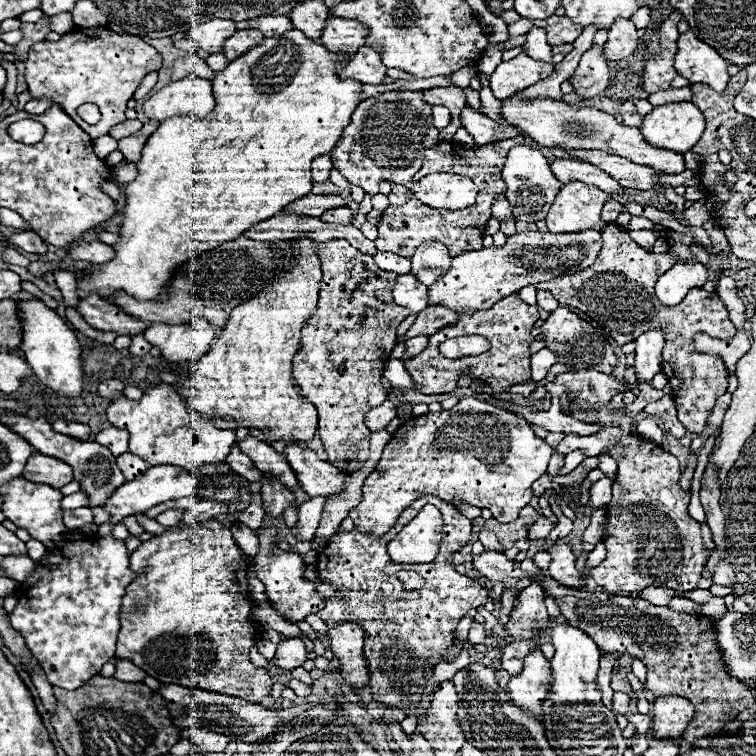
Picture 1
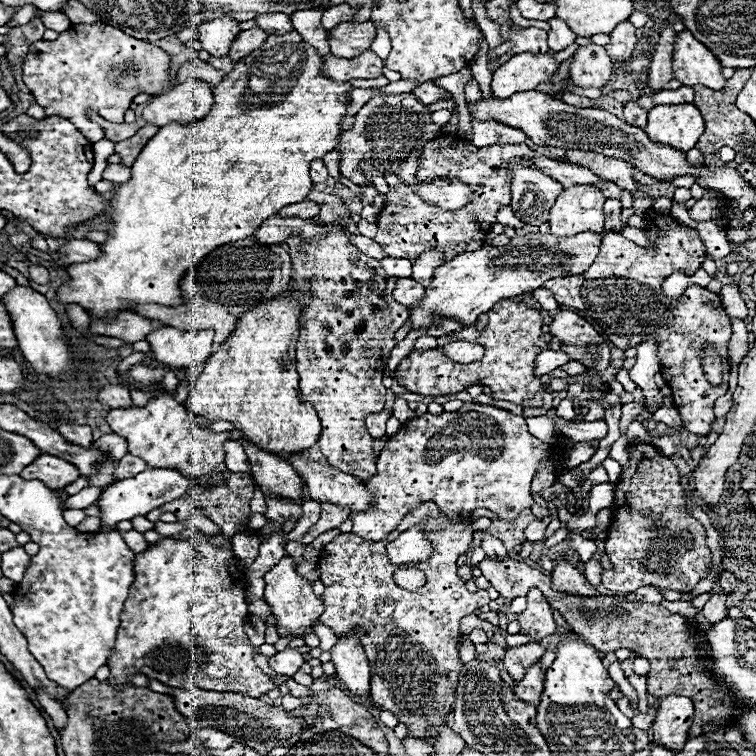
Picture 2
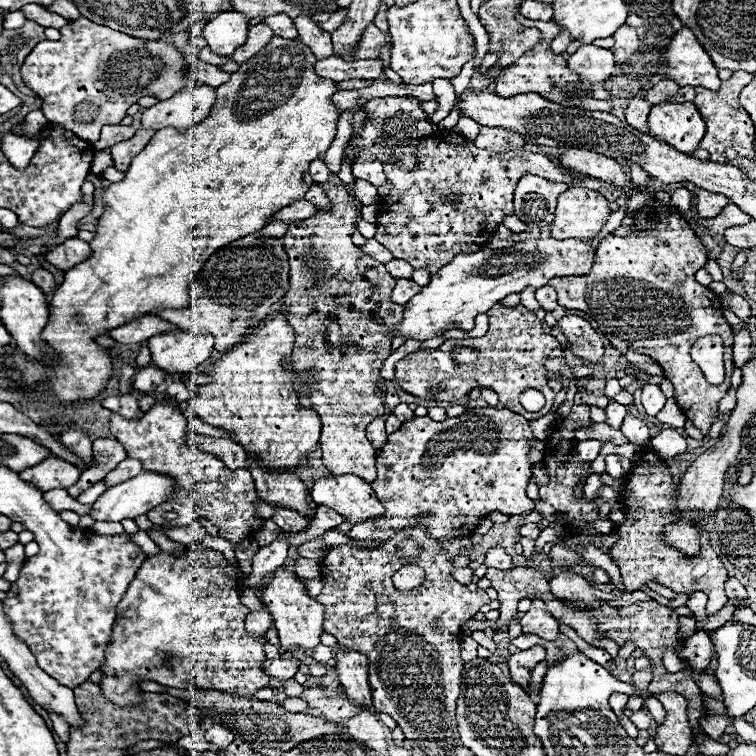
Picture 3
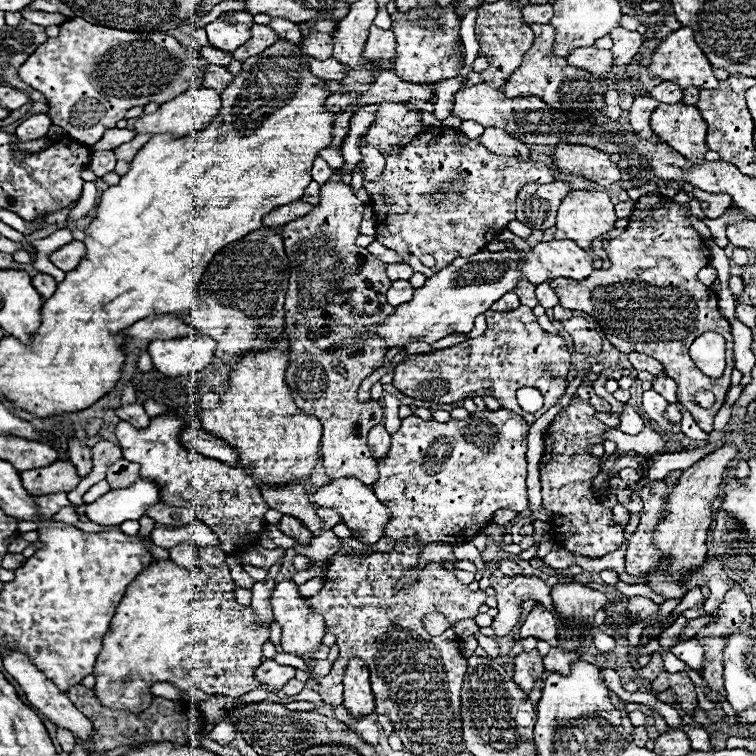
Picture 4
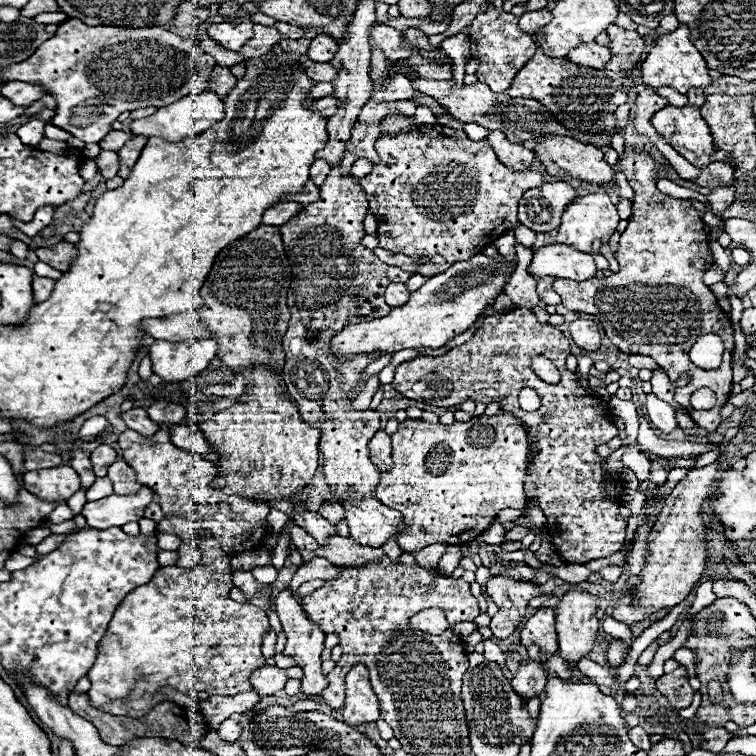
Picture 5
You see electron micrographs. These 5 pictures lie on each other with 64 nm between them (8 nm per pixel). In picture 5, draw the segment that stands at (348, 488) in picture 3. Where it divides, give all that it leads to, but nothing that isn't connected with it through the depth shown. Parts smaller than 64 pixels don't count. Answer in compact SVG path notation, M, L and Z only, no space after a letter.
M350 498L342 502L346 510L346 522L350 526L350 536L362 544L380 548L386 542L396 542L398 530L402 526L402 516L396 510L390 510L376 498Z

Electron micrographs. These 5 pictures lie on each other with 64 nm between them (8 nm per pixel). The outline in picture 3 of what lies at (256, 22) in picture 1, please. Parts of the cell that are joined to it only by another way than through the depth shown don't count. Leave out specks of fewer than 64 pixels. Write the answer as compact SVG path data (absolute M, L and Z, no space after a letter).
M286 14L268 16L268 18L264 18L264 22L274 30L276 36L282 36L282 38L298 38L298 32L296 32L296 26L294 26L294 20L288 18Z

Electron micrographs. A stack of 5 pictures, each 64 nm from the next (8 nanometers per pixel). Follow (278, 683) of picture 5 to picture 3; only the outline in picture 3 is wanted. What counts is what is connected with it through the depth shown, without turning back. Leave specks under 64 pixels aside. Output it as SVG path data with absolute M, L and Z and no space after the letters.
M282 658L264 660L262 672L274 680L286 682L286 680L294 678L294 674L298 672L298 660L296 658L292 658L292 660L282 660Z

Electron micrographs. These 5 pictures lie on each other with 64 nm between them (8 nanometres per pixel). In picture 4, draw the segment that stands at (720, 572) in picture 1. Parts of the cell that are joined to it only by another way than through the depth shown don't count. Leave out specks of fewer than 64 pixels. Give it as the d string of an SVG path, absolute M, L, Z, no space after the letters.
M734 586L726 592L724 602L710 614L714 620L704 626L696 638L726 638L752 626L752 606L742 586Z

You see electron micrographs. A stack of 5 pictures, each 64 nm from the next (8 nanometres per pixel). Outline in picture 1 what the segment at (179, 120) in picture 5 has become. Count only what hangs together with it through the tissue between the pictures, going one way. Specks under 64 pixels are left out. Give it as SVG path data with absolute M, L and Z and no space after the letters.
M186 76L184 80L172 82L162 90L152 92L144 104L144 114L148 120L164 122L172 116L204 118L212 108L212 82L198 76Z

